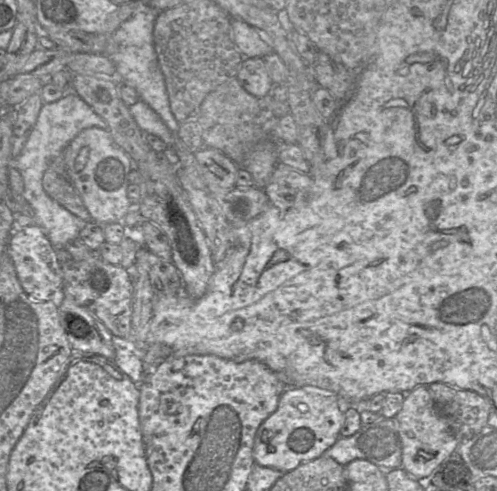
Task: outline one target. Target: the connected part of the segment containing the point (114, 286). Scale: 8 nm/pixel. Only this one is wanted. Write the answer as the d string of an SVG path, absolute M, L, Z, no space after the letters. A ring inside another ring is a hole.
M98 253L87 259L68 259L61 263L64 298L89 310L115 337L130 338L132 318L133 281L127 270L120 265L104 261Z

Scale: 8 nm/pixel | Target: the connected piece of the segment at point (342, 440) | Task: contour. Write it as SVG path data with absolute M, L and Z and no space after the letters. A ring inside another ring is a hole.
M381 418L361 426L349 437L339 437L323 455L344 467L356 459L367 460L381 469L396 469L402 465L402 445L394 418Z

